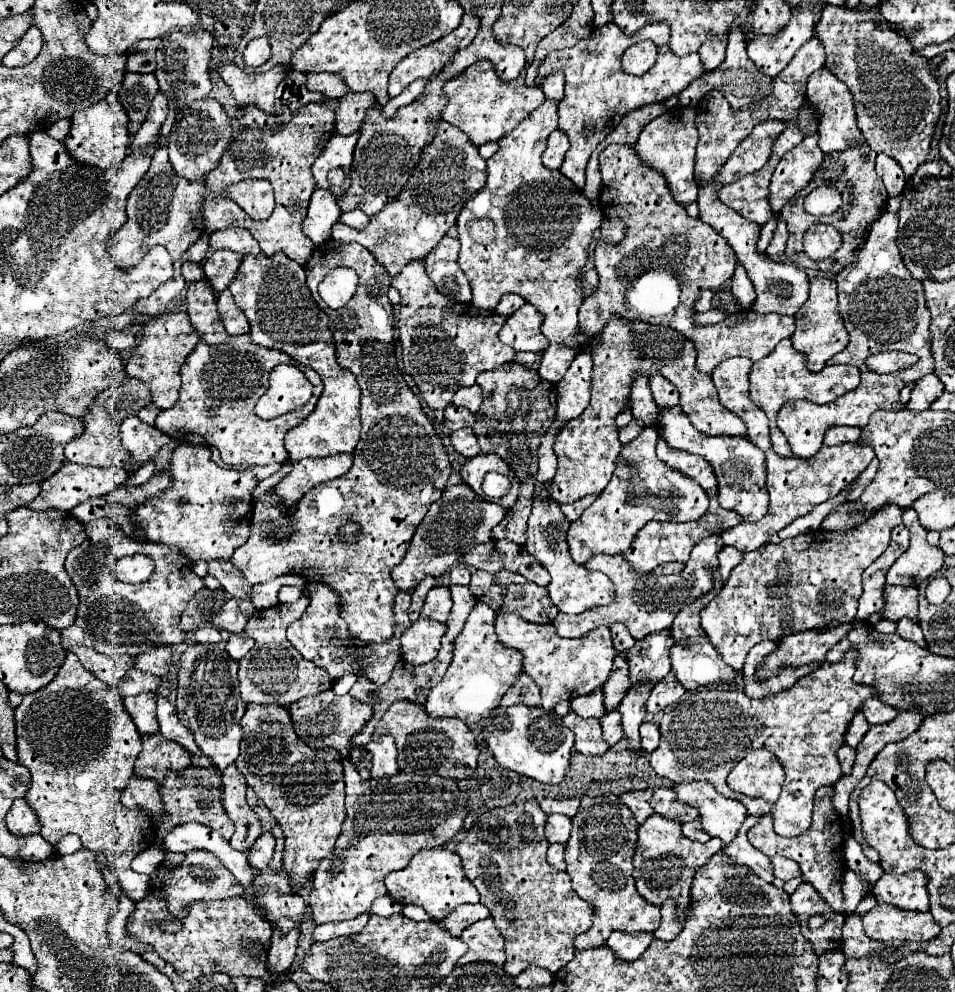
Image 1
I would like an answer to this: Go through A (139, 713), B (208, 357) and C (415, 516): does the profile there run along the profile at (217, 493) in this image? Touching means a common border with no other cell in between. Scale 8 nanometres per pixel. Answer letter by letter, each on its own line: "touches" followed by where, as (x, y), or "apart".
A: apart
B: touches (193, 443)
C: touches (242, 544)

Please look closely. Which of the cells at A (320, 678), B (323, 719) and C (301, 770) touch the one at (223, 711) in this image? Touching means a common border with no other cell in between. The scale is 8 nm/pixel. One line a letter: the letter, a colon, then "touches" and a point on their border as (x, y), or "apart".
A: touches (237, 666)
B: apart
C: touches (242, 733)

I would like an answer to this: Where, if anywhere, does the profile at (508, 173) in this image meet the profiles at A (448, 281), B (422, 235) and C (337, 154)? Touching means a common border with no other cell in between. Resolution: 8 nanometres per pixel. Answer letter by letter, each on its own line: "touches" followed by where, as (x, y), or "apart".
A: touches (462, 270)
B: touches (474, 193)
C: apart

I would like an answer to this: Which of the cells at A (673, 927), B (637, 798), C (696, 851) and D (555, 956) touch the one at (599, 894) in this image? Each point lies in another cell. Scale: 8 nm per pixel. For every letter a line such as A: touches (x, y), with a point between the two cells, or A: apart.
A: touches (660, 920)
B: touches (630, 810)
C: touches (633, 872)
D: touches (586, 902)

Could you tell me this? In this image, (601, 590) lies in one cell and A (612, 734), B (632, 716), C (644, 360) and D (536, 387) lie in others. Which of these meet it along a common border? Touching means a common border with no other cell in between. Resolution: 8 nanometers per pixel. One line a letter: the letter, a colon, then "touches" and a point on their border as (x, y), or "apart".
A: apart
B: apart
C: touches (553, 499)
D: touches (528, 518)

